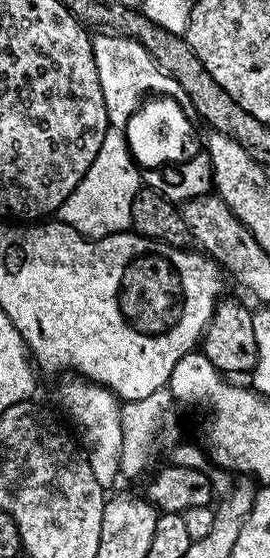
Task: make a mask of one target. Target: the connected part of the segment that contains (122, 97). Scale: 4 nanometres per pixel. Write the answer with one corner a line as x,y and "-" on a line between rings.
102,31
99,34
99,37
93,38
94,58
111,128
124,129
129,117
139,109
147,95
169,97
177,101
186,112
193,112
191,100
185,94
184,87
180,87
176,79
160,71
160,67
152,59
152,55
148,55
144,46
136,43
131,37
119,37
118,34
109,31

